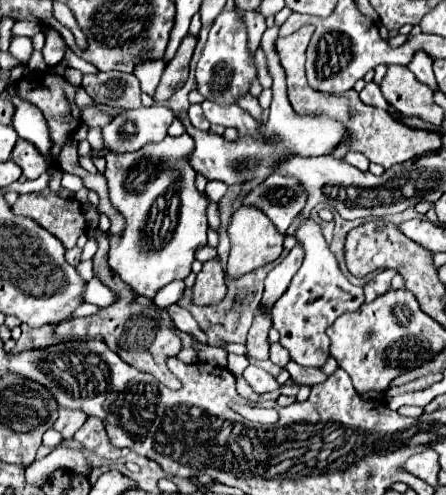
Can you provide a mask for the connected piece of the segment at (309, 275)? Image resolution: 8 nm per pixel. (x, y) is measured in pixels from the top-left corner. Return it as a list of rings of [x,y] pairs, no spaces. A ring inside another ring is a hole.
[[[303,218],[297,232],[297,242],[305,250],[305,258],[297,274],[293,276],[287,292],[275,302],[271,310],[273,328],[281,334],[279,342],[291,354],[291,358],[301,366],[321,368],[329,356],[329,338],[325,330],[337,320],[339,314],[357,310],[363,304],[363,288],[353,286],[339,270],[335,254],[329,250],[321,226],[311,218]]]

